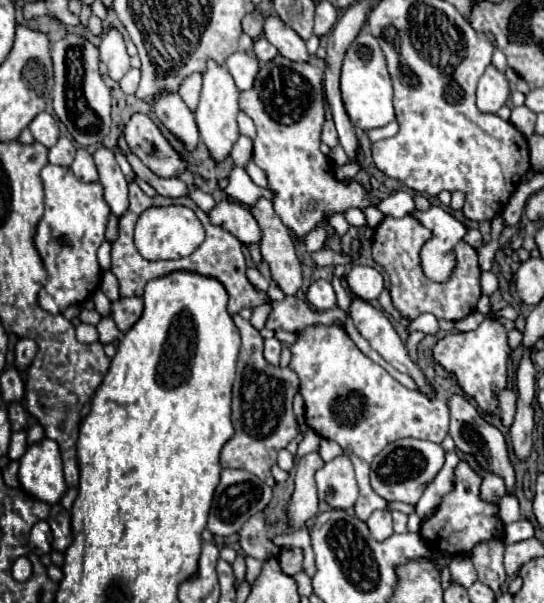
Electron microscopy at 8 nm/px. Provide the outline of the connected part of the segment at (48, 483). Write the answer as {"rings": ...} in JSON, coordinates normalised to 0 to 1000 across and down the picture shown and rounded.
{"rings":[[[81,725],[55,738],[37,761],[33,794],[40,811],[63,828],[92,837],[107,834],[121,818],[107,735]]]}

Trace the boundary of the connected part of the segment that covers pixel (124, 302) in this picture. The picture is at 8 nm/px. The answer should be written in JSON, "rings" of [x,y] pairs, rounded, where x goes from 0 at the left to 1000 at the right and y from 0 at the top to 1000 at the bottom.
{"rings":[[[250,493],[217,496],[213,502],[206,502],[206,529],[217,539],[217,546],[228,552],[235,549],[235,542],[243,542],[243,536],[250,536],[250,529],[257,529],[261,512],[265,512],[261,496]]]}

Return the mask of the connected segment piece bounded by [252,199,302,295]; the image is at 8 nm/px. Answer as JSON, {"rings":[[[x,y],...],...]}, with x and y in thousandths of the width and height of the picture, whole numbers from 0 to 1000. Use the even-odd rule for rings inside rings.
{"rings":[[[478,330],[463,343],[463,357],[485,386],[478,416],[485,433],[496,439],[500,463],[526,489],[544,489],[555,476],[555,439],[544,426],[544,410],[537,403],[533,383],[515,367],[500,347],[500,333],[493,330]]]}

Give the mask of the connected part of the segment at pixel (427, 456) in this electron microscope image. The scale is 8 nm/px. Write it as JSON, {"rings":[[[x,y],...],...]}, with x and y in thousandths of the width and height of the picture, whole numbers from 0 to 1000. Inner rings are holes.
{"rings":[[[735,728],[710,738],[684,765],[680,804],[710,831],[739,831],[765,837],[783,804],[801,791],[816,771],[816,745],[794,731],[776,728]]]}

